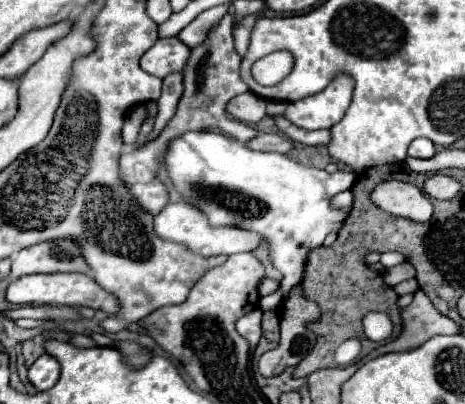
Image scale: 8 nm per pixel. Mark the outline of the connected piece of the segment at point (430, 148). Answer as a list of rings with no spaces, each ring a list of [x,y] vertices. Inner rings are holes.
[[[416,138],[410,144],[408,154],[414,156],[414,158],[432,158],[436,154],[436,148],[434,148],[434,144],[428,138]]]

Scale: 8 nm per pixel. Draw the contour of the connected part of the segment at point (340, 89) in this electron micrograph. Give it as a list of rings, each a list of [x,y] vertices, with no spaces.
[[[340,74],[320,94],[290,102],[282,116],[290,120],[292,124],[300,128],[308,128],[308,130],[332,128],[332,124],[338,124],[342,116],[346,114],[350,100],[352,100],[353,90],[352,76]]]

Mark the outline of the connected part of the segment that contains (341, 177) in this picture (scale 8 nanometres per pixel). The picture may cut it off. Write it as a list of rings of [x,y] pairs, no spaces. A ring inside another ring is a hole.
[[[204,130],[204,132],[186,132],[182,136],[176,136],[168,142],[168,148],[164,152],[164,166],[168,172],[168,178],[172,180],[174,190],[184,198],[184,202],[194,204],[208,216],[208,222],[212,226],[236,226],[244,230],[258,232],[264,236],[264,242],[270,246],[270,260],[276,270],[284,274],[284,280],[280,282],[280,288],[272,292],[270,296],[264,296],[260,300],[260,310],[268,310],[274,306],[280,306],[290,290],[300,282],[302,276],[302,264],[306,260],[306,254],[320,246],[328,232],[338,232],[346,220],[348,214],[344,212],[328,212],[328,200],[348,190],[356,182],[354,172],[338,170],[334,174],[328,174],[326,170],[316,170],[302,166],[300,162],[284,156],[284,154],[272,154],[272,152],[256,152],[246,148],[246,144],[228,138],[220,132]]]

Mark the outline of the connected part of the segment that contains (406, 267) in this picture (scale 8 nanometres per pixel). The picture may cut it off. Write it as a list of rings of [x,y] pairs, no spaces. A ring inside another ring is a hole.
[[[404,262],[404,264],[400,264],[400,266],[394,266],[394,268],[390,268],[390,270],[386,270],[384,274],[382,274],[382,278],[384,278],[384,282],[388,284],[388,286],[396,286],[398,282],[402,282],[402,280],[408,280],[408,278],[414,278],[414,266],[412,264],[408,264],[408,262]]]

